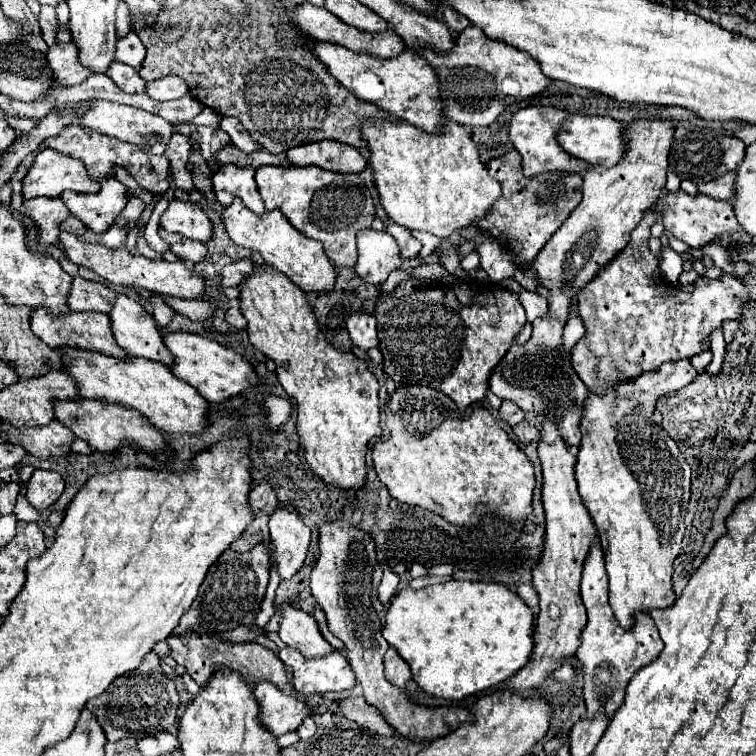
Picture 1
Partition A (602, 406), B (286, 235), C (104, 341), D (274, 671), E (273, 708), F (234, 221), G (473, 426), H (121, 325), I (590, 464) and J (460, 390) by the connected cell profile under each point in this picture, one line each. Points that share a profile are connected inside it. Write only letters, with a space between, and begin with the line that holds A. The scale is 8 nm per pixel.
A I
B F
C
D
E
G
H
J

